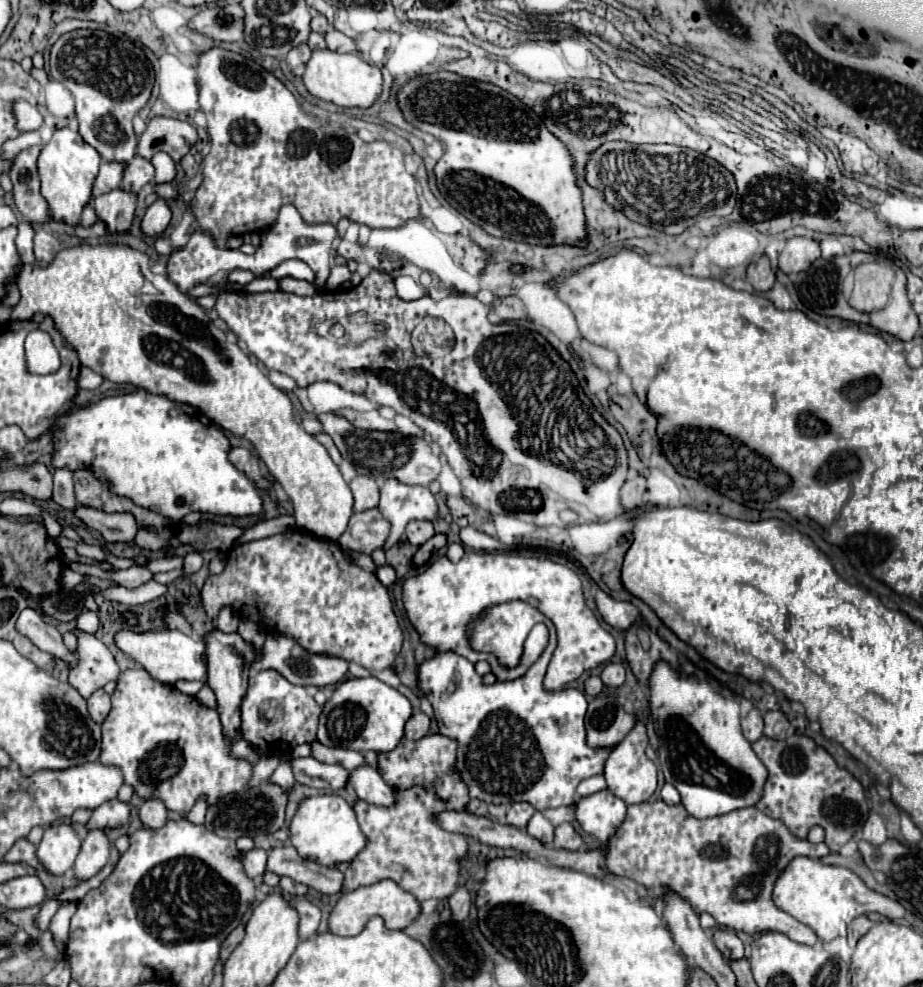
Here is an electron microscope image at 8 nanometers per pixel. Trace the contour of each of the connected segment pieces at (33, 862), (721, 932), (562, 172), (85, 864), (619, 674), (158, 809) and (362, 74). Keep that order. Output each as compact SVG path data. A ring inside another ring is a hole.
M26 837L18 839L10 851L4 855L4 861L10 861L10 863L22 863L22 865L28 865L28 867L34 867L34 869L44 869L42 863L38 861L36 857L36 845L30 843Z
M718 929L714 933L714 943L720 949L720 953L734 961L734 959L744 959L744 943L736 937L734 931L726 931L726 929Z
M438 71L416 77L404 85L404 89L398 93L398 105L406 121L444 143L444 157L434 167L438 189L444 199L448 199L448 203L474 225L482 227L492 237L524 241L528 245L588 247L588 225L584 209L580 209L582 189L578 185L574 157L570 155L568 147L546 129L542 117L538 117L518 97L492 83ZM502 185L514 189L518 195L512 195L512 191L502 191Z
M90 829L82 841L82 849L74 863L74 873L78 879L88 879L96 875L110 859L110 841L102 829Z
M608 663L600 677L602 677L604 685L620 687L624 683L624 665L622 663Z
M150 799L150 801L144 801L142 807L140 807L140 821L144 827L148 829L158 829L166 823L168 819L168 809L164 807L162 801L158 799Z
M312 51L312 57L302 75L306 89L322 99L330 101L338 107L372 107L382 93L382 71L370 63L366 63L358 53L334 53L334 51Z

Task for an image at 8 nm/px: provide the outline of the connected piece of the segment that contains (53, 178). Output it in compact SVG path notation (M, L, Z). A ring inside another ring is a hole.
M68 127L54 131L50 143L42 149L38 157L38 173L42 181L42 197L48 201L50 215L56 221L64 221L66 225L78 225L84 207L92 199L92 187L98 177L100 153L90 147L80 133L70 131Z

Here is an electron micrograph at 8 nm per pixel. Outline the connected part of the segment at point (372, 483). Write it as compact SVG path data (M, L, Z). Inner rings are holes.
M356 477L352 483L350 483L350 489L356 497L356 505L354 509L356 511L364 511L364 509L372 509L378 505L380 501L380 485L376 479L372 477Z

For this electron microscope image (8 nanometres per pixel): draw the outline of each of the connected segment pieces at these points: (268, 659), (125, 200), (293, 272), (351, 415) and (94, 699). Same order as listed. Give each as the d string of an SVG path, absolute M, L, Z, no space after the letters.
M268 635L266 643L264 643L262 659L254 663L254 669L256 671L276 669L280 675L284 675L294 685L326 687L326 685L336 685L346 677L348 663L340 661L340 659L334 659L334 657L328 657L328 655L312 655L312 657L308 657L308 653L304 649L300 649L300 645L296 645L296 641L292 641L288 637L280 637L280 635Z
M114 189L112 193L104 193L94 199L94 209L98 219L106 225L108 233L128 233L132 227L134 211L136 211L136 195L124 193L122 189Z
M288 259L288 261L282 261L278 267L274 267L270 271L270 275L274 279L282 279L286 275L290 277L296 277L296 279L304 279L304 281L312 281L314 279L314 273L308 265L304 265L304 261L296 261L296 259Z
M346 409L346 411L338 411L340 415L344 415L354 427L358 429L366 429L366 431L384 431L384 433L398 433L398 427L394 421L390 419L384 419L378 415L376 409L372 411L352 411L352 409Z
M104 689L92 693L92 697L88 697L88 711L96 723L102 723L110 713L110 695Z

